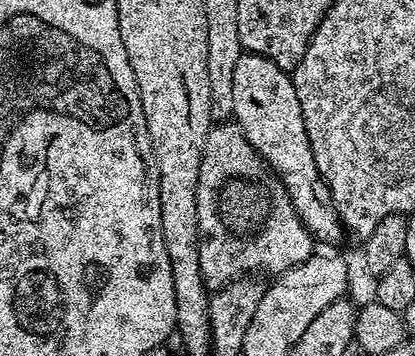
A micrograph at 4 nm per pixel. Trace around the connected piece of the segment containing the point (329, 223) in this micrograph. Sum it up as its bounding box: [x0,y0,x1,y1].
[232,52,345,242]

